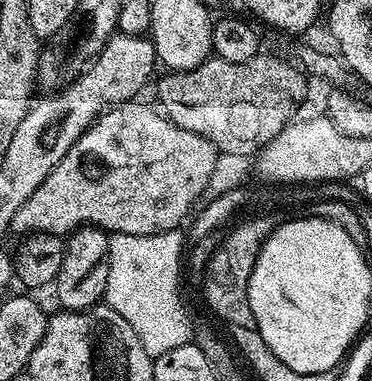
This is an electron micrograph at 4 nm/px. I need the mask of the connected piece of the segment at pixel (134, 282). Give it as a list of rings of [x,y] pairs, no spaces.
[[[178,228],[168,233],[154,233],[153,235],[125,235],[114,234],[109,240],[109,251],[105,264],[109,267],[107,276],[106,304],[110,305],[133,331],[137,331],[137,339],[141,339],[141,347],[151,358],[160,357],[165,351],[173,351],[173,347],[188,344],[193,337],[191,321],[183,310],[183,301],[179,298],[179,264],[183,261],[183,237]]]

